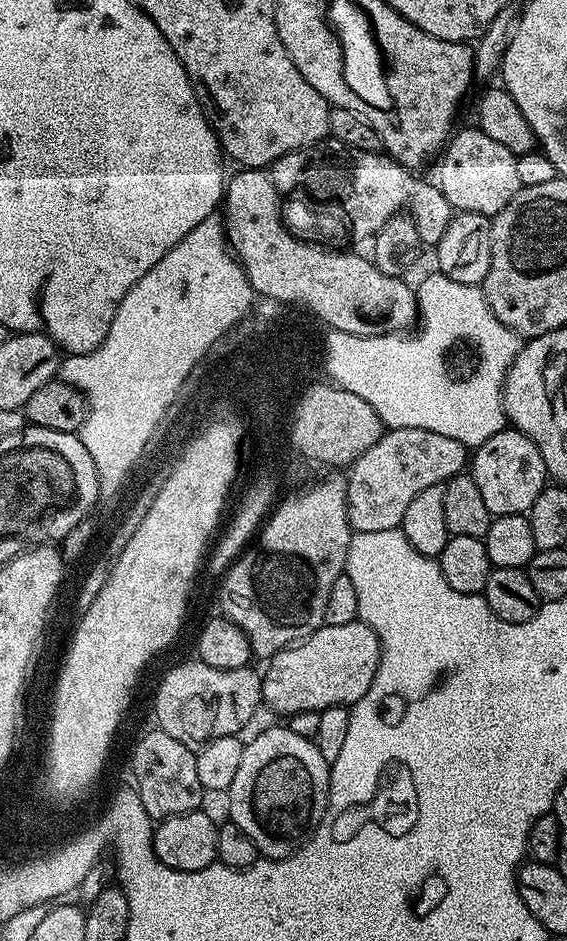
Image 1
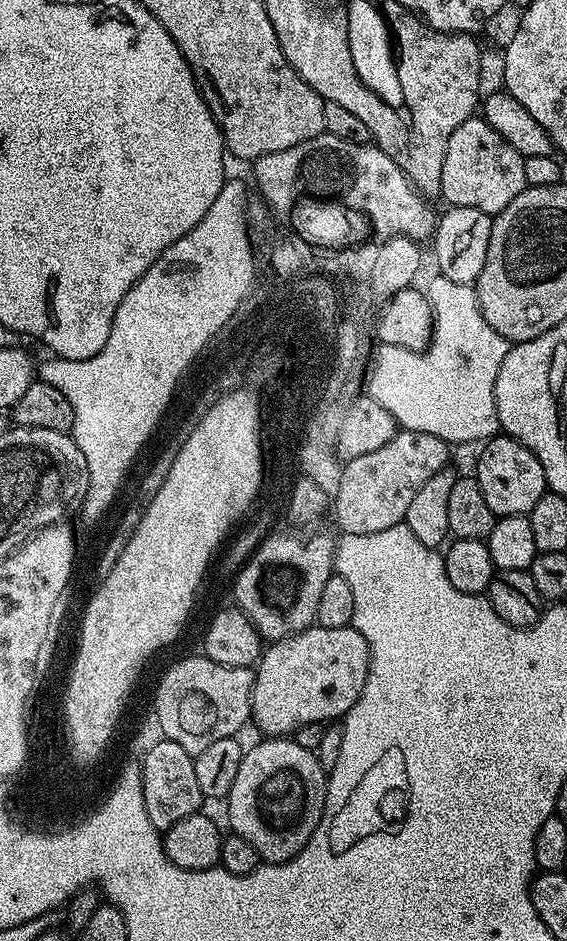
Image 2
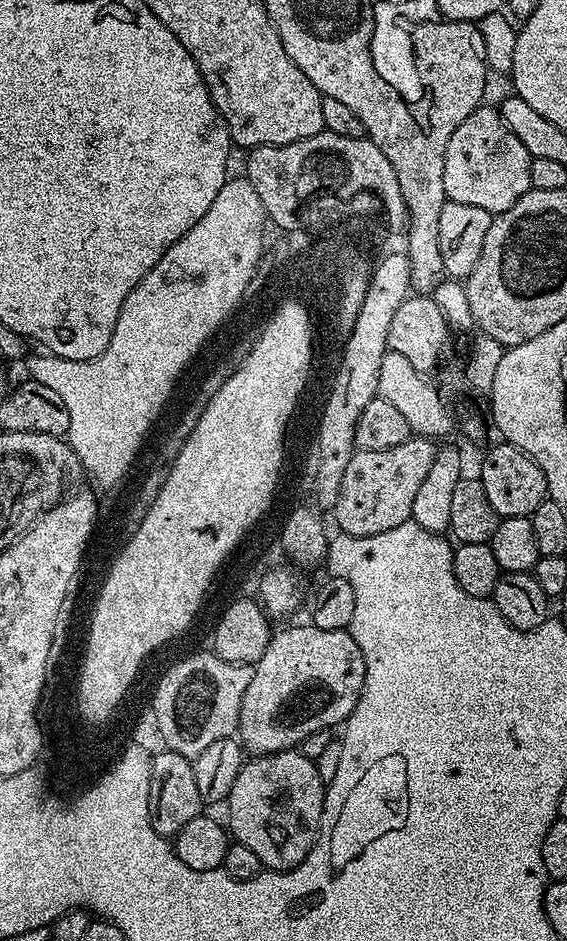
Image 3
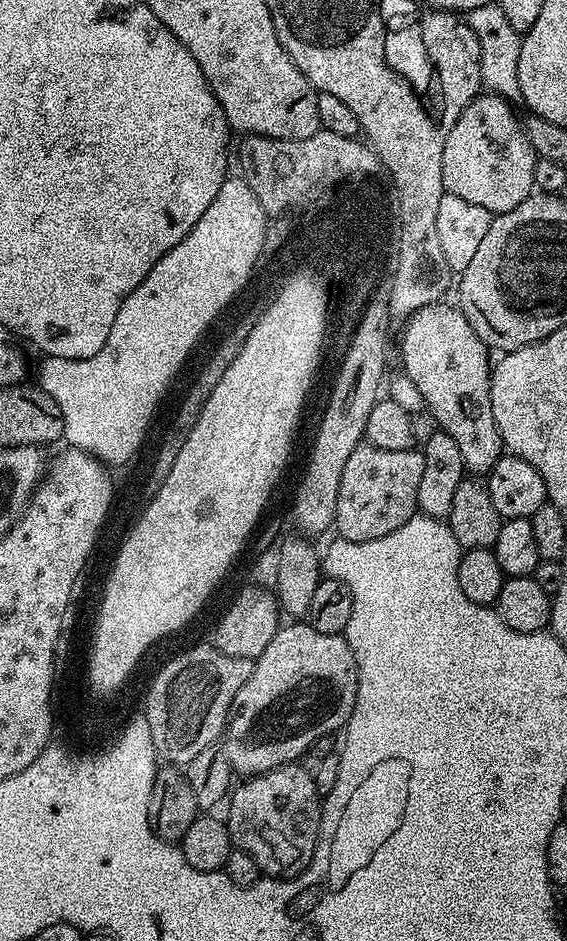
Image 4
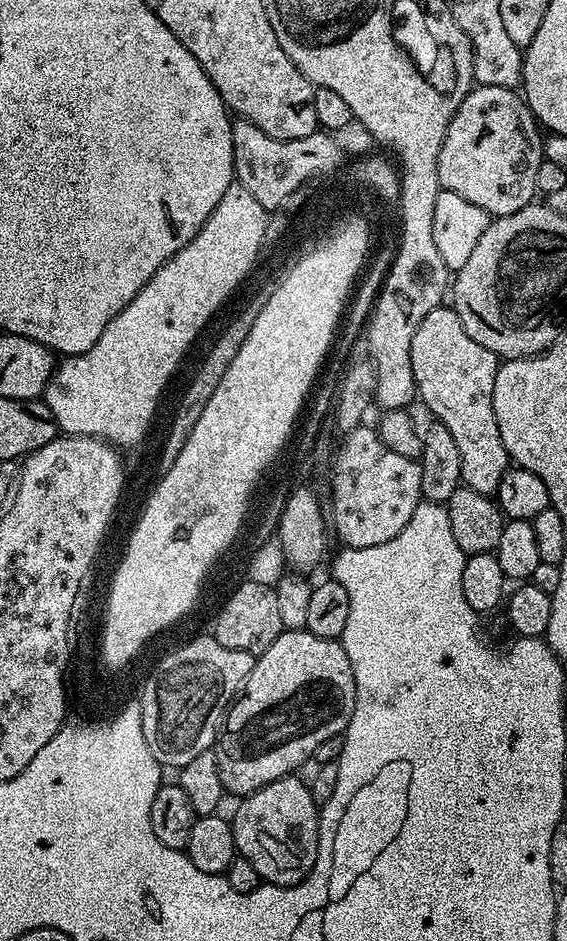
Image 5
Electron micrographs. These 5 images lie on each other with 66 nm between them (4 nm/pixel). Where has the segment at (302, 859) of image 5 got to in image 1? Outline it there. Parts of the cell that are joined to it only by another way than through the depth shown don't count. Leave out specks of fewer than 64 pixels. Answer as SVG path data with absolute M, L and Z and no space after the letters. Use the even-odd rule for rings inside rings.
M286 726L268 728L260 732L252 741L244 744L242 760L235 773L234 782L230 782L226 799L231 823L239 826L254 842L261 857L269 860L282 860L292 855L320 825L324 811L328 809L328 773L330 762L322 758L315 739L294 734Z

